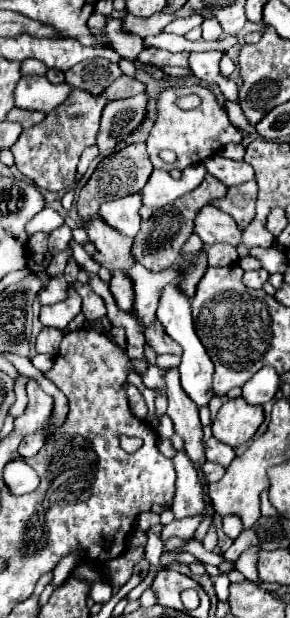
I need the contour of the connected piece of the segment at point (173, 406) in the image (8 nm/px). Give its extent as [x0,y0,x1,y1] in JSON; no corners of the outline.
[164,368,204,464]

